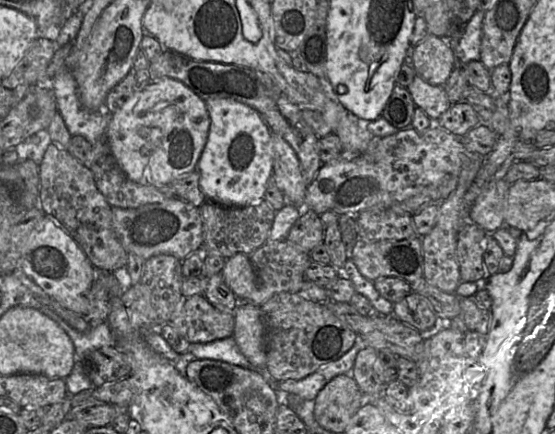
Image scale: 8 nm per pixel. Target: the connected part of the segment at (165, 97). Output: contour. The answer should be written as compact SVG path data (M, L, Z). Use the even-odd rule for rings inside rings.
M161 78L150 82L110 115L105 135L117 163L132 182L170 186L176 179L196 170L207 142L210 117L205 101L179 80ZM144 128L158 128L162 133L161 143L153 151L146 149L146 137L140 134Z

